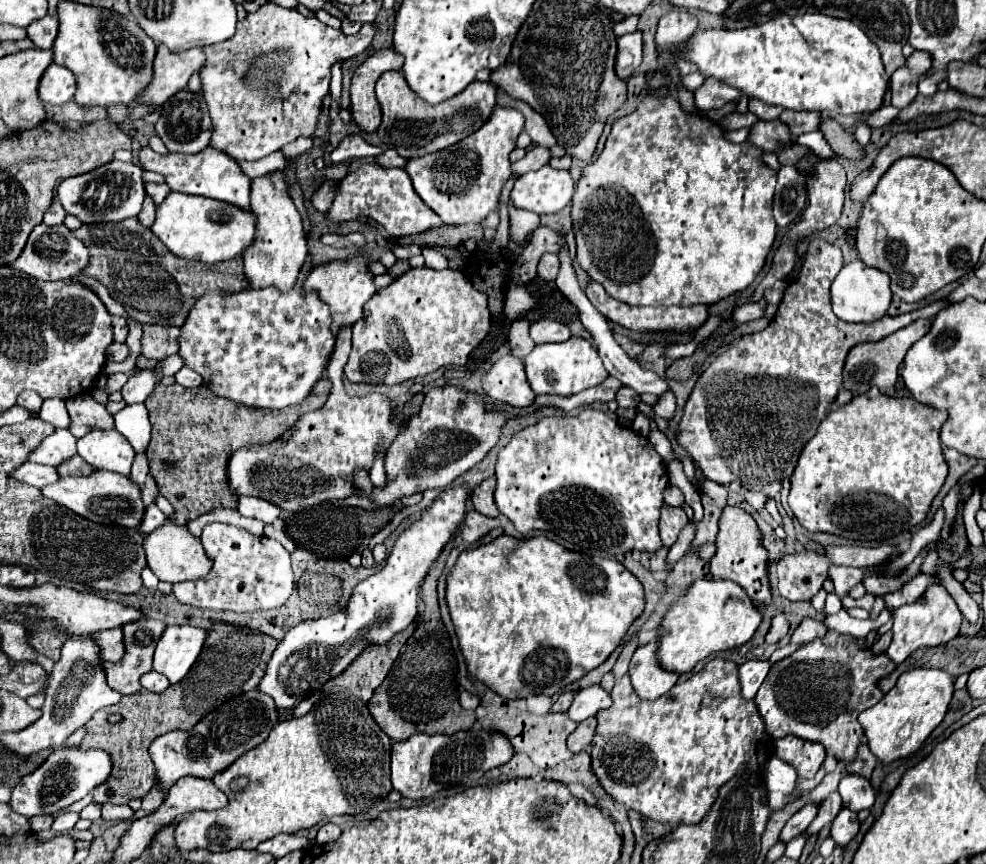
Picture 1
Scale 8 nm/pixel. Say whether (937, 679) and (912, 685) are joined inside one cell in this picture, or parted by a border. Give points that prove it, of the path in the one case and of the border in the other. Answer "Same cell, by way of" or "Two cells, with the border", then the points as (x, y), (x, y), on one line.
Same cell, by way of (924, 682)

